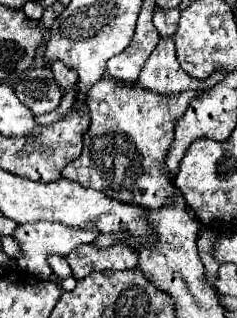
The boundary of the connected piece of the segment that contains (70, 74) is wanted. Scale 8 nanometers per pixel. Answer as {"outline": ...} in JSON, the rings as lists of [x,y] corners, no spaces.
{"outline":[[[52,62],[50,64],[50,68],[52,68],[52,72],[54,72],[54,78],[56,78],[56,82],[64,88],[64,92],[68,90],[68,88],[72,88],[76,82],[78,82],[78,74],[72,70],[72,68],[68,68],[68,66],[64,66],[62,62]]]}

